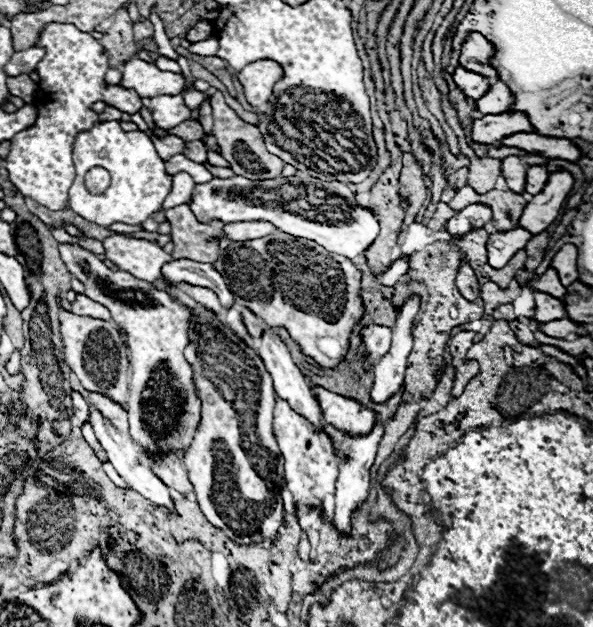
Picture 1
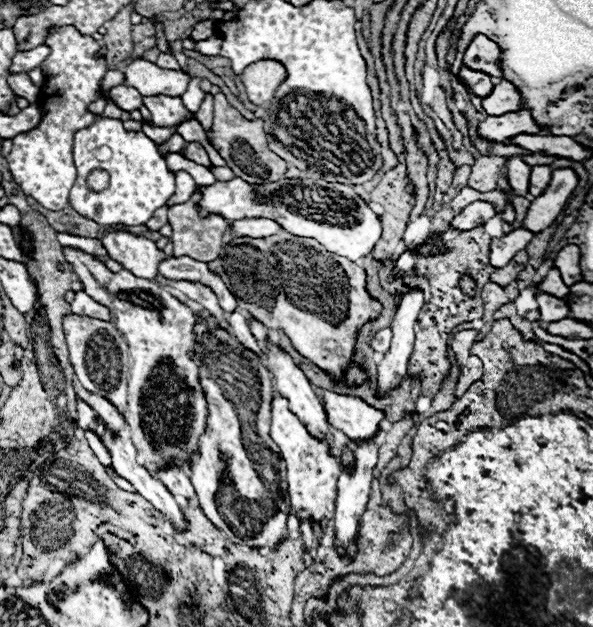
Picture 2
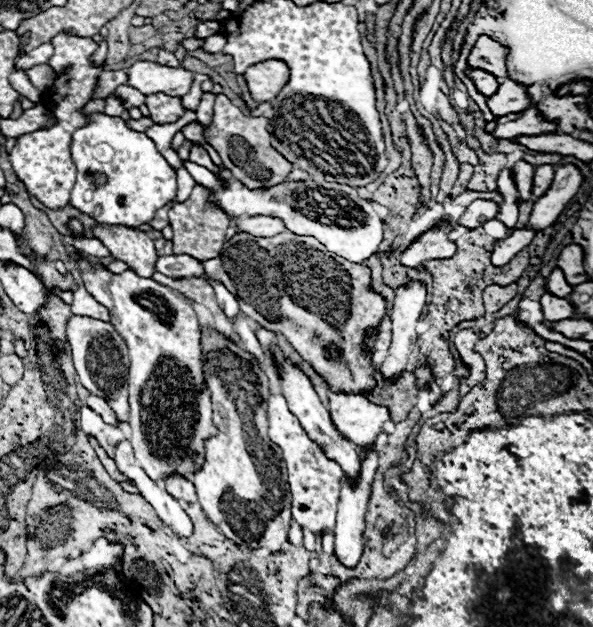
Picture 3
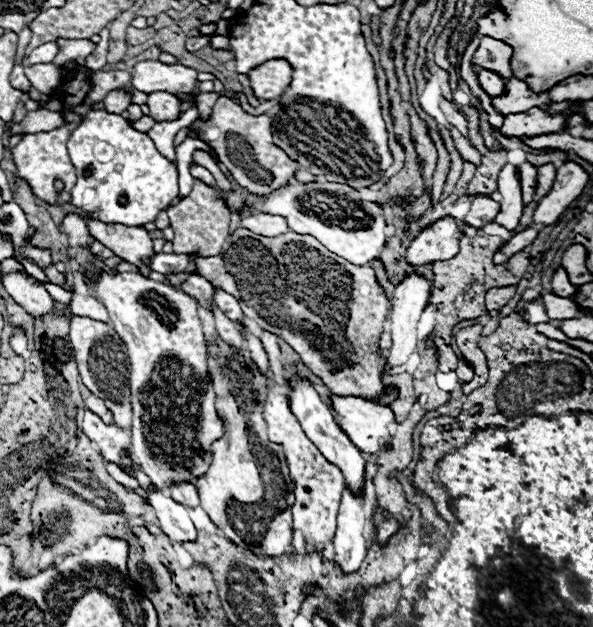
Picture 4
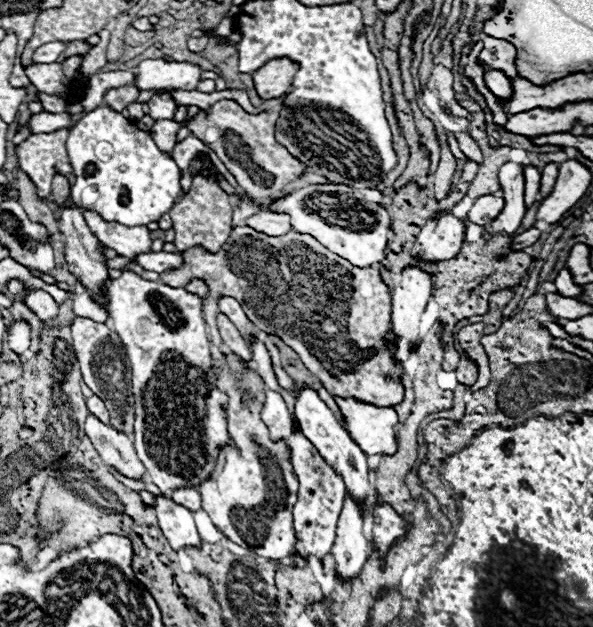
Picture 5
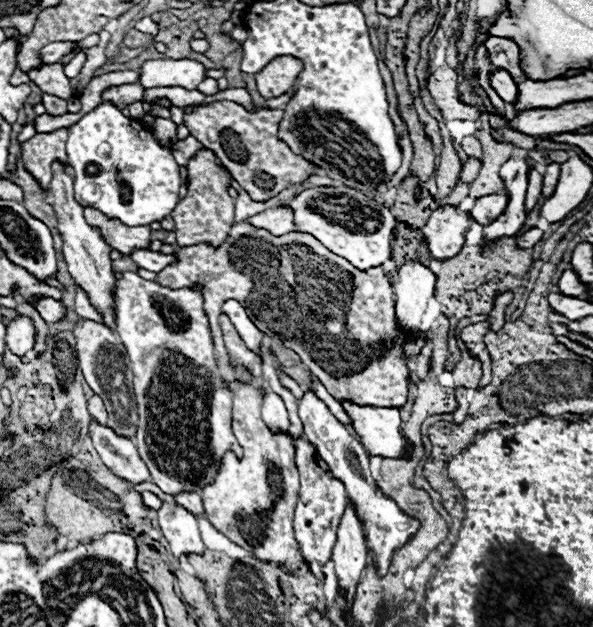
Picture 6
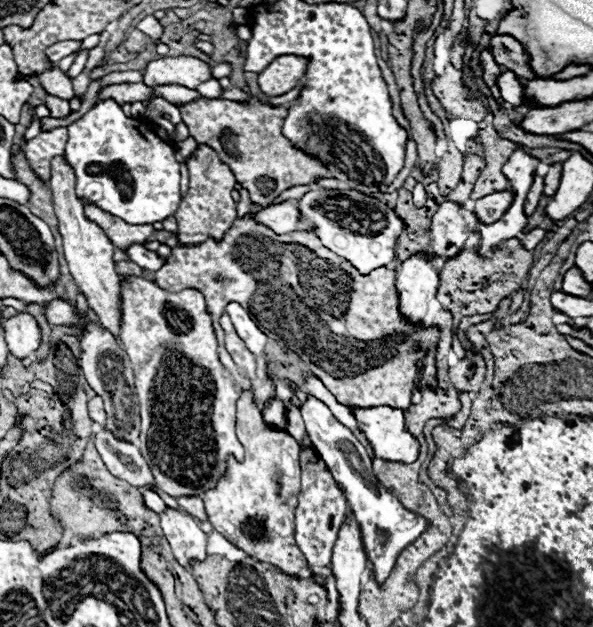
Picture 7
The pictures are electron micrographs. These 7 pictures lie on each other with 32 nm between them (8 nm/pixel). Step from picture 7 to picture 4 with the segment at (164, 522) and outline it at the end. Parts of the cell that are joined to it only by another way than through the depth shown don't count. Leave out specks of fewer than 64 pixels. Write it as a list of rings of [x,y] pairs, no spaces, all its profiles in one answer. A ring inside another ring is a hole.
[[[138,468],[132,470],[132,478],[136,478],[138,484],[140,484],[140,488],[146,492],[148,502],[156,510],[156,516],[160,520],[160,526],[162,526],[164,534],[168,534],[176,542],[196,538],[196,528],[194,528],[192,520],[188,516],[188,510],[182,504],[178,504],[176,500],[172,500],[160,488],[152,490],[150,488],[152,482],[150,482],[150,478],[142,470],[138,470]]]

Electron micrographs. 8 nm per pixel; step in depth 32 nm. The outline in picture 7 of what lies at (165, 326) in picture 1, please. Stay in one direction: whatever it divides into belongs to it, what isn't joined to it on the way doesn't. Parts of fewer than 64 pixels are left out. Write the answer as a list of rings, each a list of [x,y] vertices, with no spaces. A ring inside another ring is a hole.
[[[128,274],[120,282],[120,304],[120,338],[134,368],[134,388],[140,404],[140,454],[150,466],[154,482],[162,492],[174,498],[184,494],[202,496],[208,488],[216,486],[226,468],[226,456],[234,454],[242,460],[244,454],[234,432],[238,392],[234,382],[224,376],[224,368],[218,360],[218,344],[204,296],[192,288],[170,292],[152,280]]]

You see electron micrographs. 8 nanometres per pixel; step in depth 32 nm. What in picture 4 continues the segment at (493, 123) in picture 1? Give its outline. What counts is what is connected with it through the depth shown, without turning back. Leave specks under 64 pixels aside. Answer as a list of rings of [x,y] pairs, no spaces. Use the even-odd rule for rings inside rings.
[[[530,108],[520,114],[504,116],[498,132],[502,136],[538,136],[542,132],[560,132],[564,126],[562,116],[548,116],[540,108]]]

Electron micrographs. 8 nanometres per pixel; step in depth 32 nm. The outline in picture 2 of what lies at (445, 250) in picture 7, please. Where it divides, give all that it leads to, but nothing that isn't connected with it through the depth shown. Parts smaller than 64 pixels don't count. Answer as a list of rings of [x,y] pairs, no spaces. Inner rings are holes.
[[[404,252],[404,254],[396,260],[394,272],[396,272],[396,274],[400,274],[400,272],[406,274],[410,268],[414,268],[414,256],[416,256],[416,252]]]

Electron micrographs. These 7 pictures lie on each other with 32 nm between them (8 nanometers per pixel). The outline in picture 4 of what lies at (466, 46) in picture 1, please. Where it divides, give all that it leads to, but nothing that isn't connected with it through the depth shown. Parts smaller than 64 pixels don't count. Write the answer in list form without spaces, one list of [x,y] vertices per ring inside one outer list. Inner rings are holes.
[[[482,36],[480,46],[476,48],[476,52],[472,56],[472,66],[496,72],[502,78],[506,74],[502,70],[504,60],[510,60],[510,56],[512,56],[512,48],[508,44],[502,44],[500,40],[494,40],[490,36]]]

